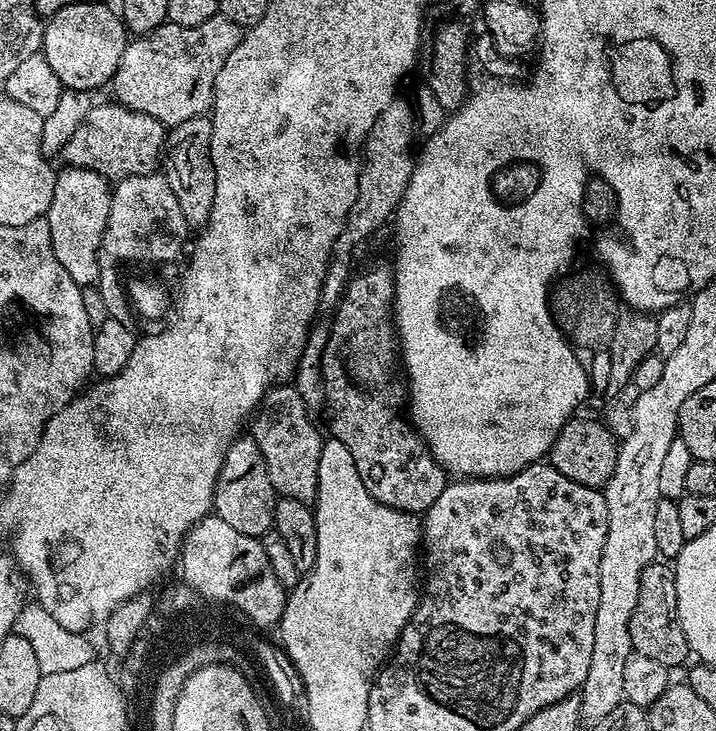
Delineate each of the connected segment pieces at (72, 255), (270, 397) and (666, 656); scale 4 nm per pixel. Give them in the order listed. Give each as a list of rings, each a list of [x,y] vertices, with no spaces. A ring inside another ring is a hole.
[[[64,166],[57,171],[54,182],[54,198],[50,198],[48,215],[46,217],[50,226],[50,242],[54,246],[54,256],[66,269],[66,274],[74,278],[78,285],[95,285],[100,278],[100,243],[106,230],[106,222],[110,218],[110,202],[112,201],[112,188],[106,177],[94,170]]]
[[[281,382],[271,388],[251,417],[250,434],[258,442],[258,450],[262,450],[262,458],[266,458],[266,474],[270,474],[272,489],[280,496],[298,498],[305,502],[316,499],[318,458],[324,445],[316,423],[308,415],[296,387],[288,382]]]
[[[654,562],[646,566],[642,572],[642,583],[638,586],[638,606],[634,606],[634,614],[630,614],[632,651],[646,654],[646,658],[655,658],[670,670],[690,656],[686,634],[678,622],[677,602],[675,567],[668,562]]]

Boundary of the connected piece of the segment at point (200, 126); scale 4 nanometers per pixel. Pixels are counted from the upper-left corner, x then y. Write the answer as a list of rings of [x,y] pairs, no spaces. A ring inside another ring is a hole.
[[[205,114],[198,118],[189,118],[181,124],[171,125],[167,129],[162,153],[162,175],[170,182],[170,190],[174,190],[174,198],[178,198],[178,206],[182,209],[182,218],[186,218],[189,229],[199,230],[210,218],[210,210],[214,206],[214,166],[208,151],[212,137],[212,118]]]

